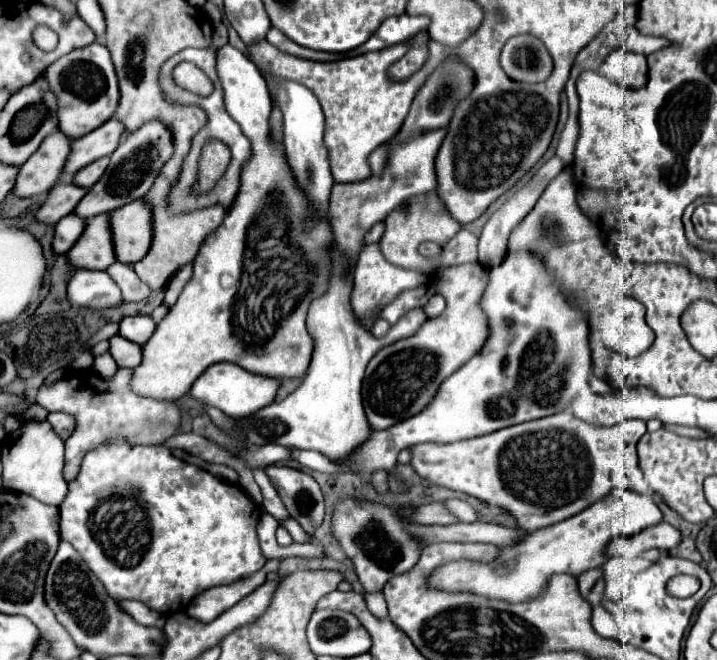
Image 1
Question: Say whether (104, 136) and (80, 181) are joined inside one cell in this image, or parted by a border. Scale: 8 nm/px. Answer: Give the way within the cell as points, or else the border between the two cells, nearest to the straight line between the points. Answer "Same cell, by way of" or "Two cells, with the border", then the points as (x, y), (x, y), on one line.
Two cells, with the border (71, 178), (77, 171), (90, 165), (93, 161), (97, 161), (101, 157), (110, 156)

